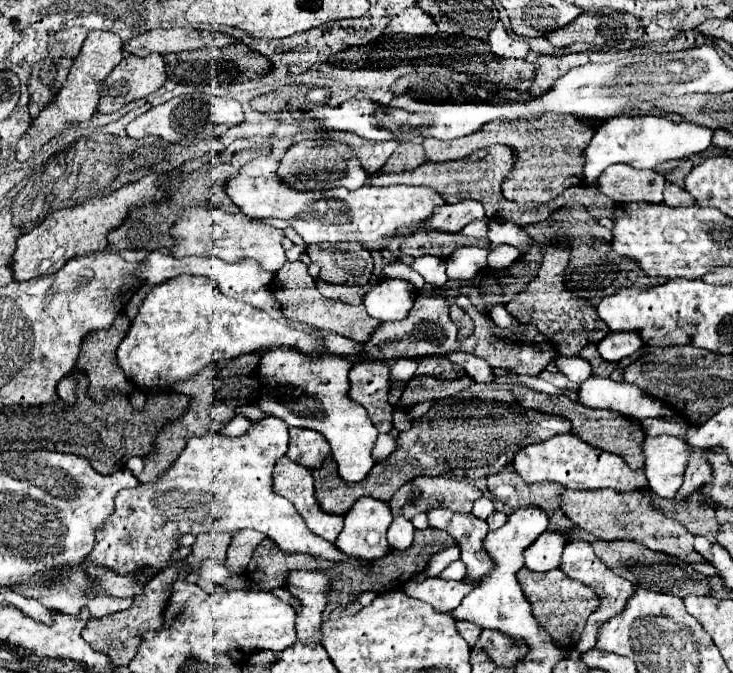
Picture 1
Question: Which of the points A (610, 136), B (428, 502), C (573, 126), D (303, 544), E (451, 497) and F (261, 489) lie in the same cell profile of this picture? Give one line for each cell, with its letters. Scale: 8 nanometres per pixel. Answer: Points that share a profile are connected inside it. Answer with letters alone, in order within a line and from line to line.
A
B E
C
D F

